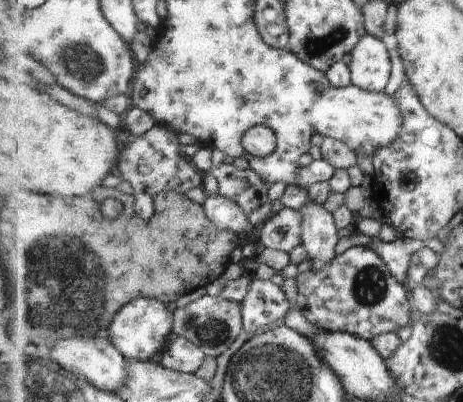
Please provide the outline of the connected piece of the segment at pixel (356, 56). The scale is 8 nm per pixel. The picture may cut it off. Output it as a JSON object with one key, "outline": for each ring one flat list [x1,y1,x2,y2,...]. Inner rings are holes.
{"outline":[[367,34,352,53,353,84,371,91,385,91,391,83,393,63,381,37]]}

